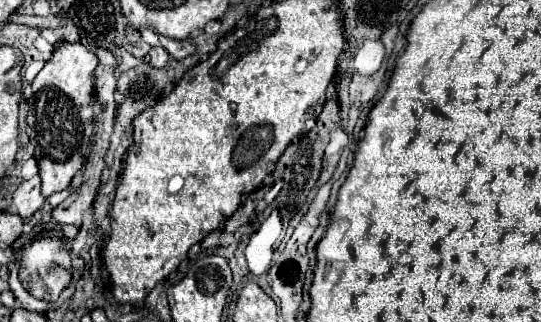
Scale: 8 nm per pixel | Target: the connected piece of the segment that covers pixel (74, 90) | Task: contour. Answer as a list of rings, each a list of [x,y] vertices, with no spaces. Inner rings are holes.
[[[62,41],[56,45],[52,57],[46,61],[44,69],[36,75],[34,83],[32,83],[32,95],[28,99],[30,111],[26,117],[28,127],[32,129],[32,135],[36,139],[36,161],[38,161],[38,169],[40,169],[40,179],[42,179],[42,195],[50,197],[52,193],[58,193],[62,189],[66,189],[72,181],[72,177],[76,175],[76,171],[82,167],[84,163],[84,155],[88,151],[90,145],[90,137],[94,133],[94,113],[92,113],[92,105],[94,105],[94,69],[96,69],[96,55],[86,49],[82,43],[68,43]]]

